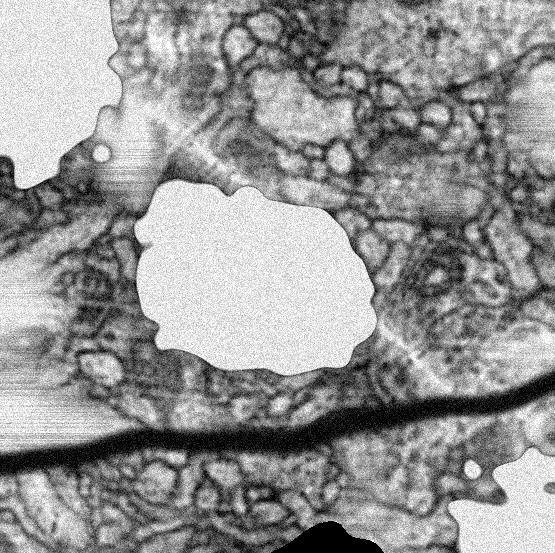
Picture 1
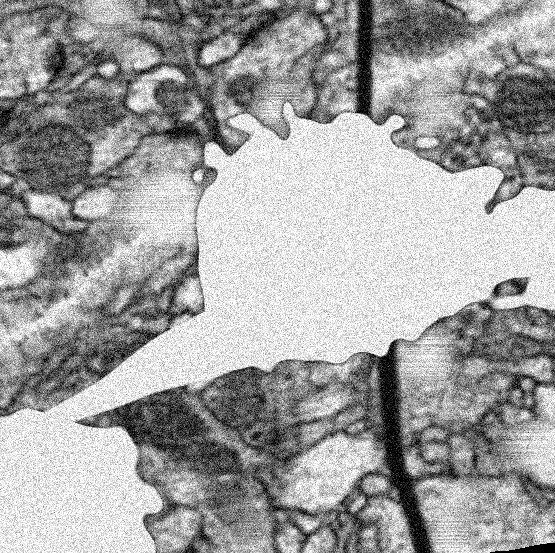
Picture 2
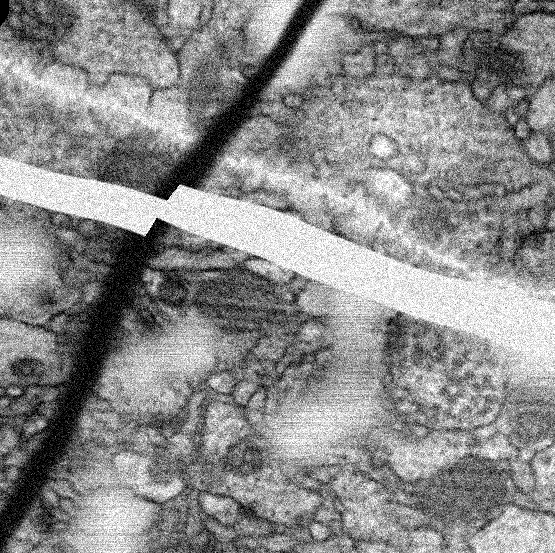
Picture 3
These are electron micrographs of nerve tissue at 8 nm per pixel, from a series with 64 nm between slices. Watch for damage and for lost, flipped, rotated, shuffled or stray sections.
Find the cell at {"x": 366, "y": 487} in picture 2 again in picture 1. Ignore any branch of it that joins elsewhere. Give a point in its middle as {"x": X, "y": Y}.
{"x": 328, "y": 74}

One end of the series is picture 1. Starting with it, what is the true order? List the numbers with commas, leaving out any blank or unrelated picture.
1, 2, 3

